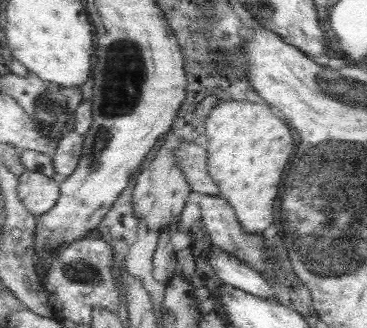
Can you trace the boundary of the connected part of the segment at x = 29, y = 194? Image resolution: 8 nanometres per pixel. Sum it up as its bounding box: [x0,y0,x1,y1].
[16,170,58,216]

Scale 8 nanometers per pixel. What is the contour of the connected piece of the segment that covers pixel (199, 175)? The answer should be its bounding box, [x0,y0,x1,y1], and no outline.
[172,141,217,194]

